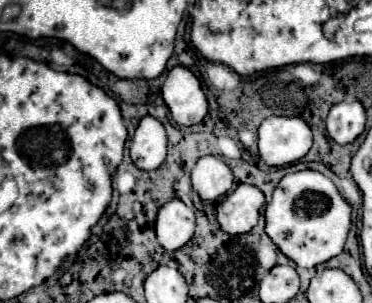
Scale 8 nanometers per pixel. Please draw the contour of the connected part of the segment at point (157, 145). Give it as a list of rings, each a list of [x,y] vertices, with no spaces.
[[[141,118],[131,138],[131,160],[141,170],[155,170],[161,166],[167,154],[167,136],[163,124],[153,118]]]

